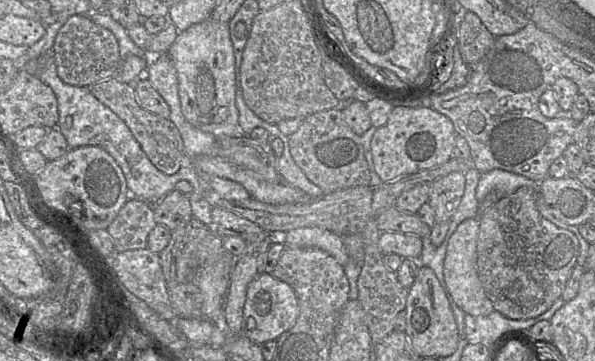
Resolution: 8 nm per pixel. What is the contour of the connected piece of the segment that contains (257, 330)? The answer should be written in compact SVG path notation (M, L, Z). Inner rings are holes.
M262 272L253 279L247 288L246 301L243 309L243 334L256 344L269 340L277 340L285 331L289 330L299 315L299 306L296 294L292 287L286 282L273 277L271 274ZM253 317L256 320L256 327L252 330L246 328L246 320Z

